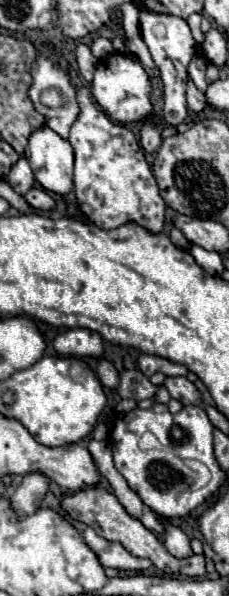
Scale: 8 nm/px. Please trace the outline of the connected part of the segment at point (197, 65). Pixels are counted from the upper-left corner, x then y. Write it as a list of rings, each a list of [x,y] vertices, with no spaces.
[[[194,56],[192,62],[190,62],[190,66],[188,66],[188,76],[194,80],[194,84],[198,86],[200,92],[206,92],[206,88],[208,88],[208,84],[206,84],[206,76],[204,76],[204,70],[206,70],[206,62],[204,62],[204,58]]]

